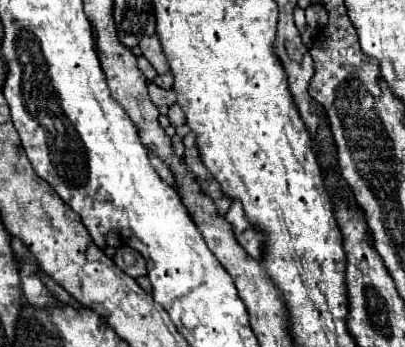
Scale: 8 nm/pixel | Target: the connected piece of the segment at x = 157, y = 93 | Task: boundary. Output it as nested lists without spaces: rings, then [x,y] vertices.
[[[148,83],[148,93],[152,97],[152,103],[158,105],[158,107],[162,107],[162,105],[170,107],[170,105],[176,103],[176,93],[172,89],[166,91],[166,89],[162,89],[162,87],[154,85],[154,83]]]

